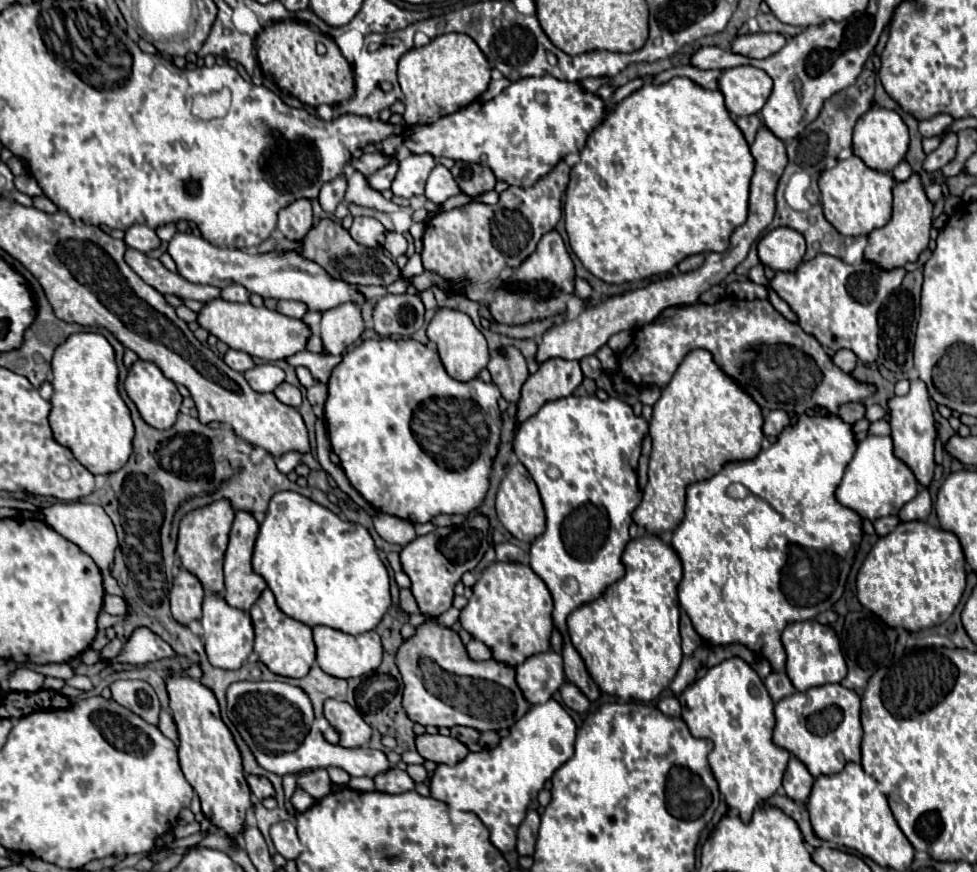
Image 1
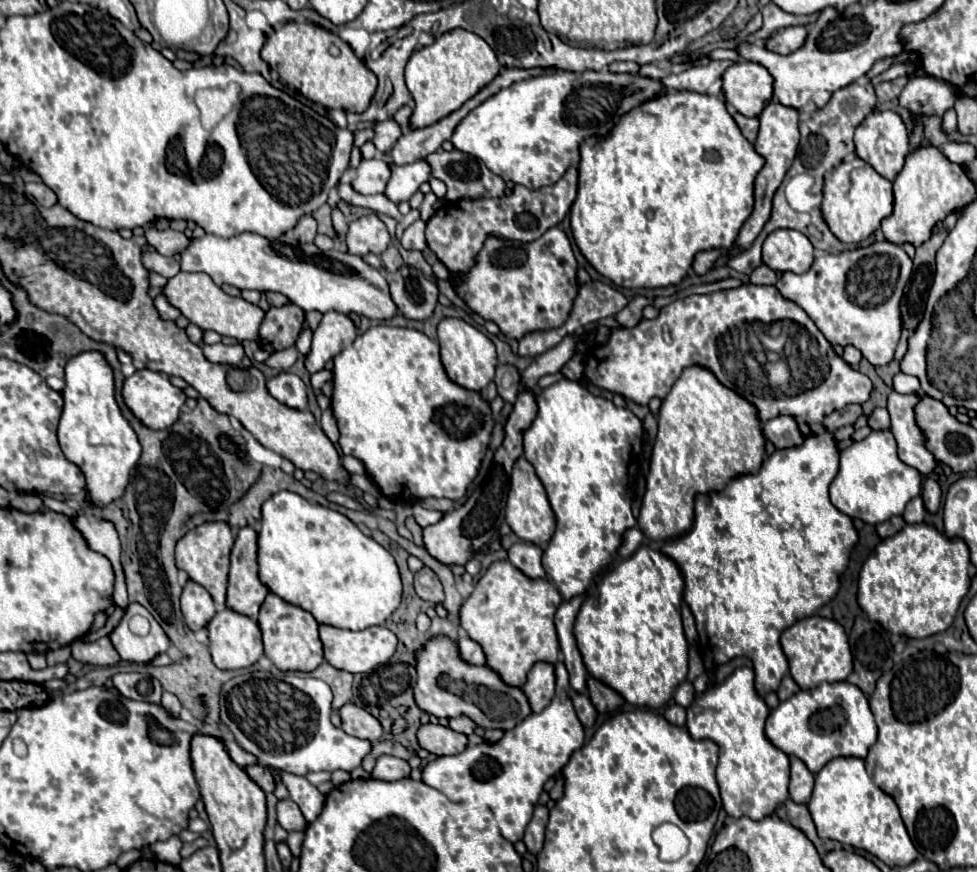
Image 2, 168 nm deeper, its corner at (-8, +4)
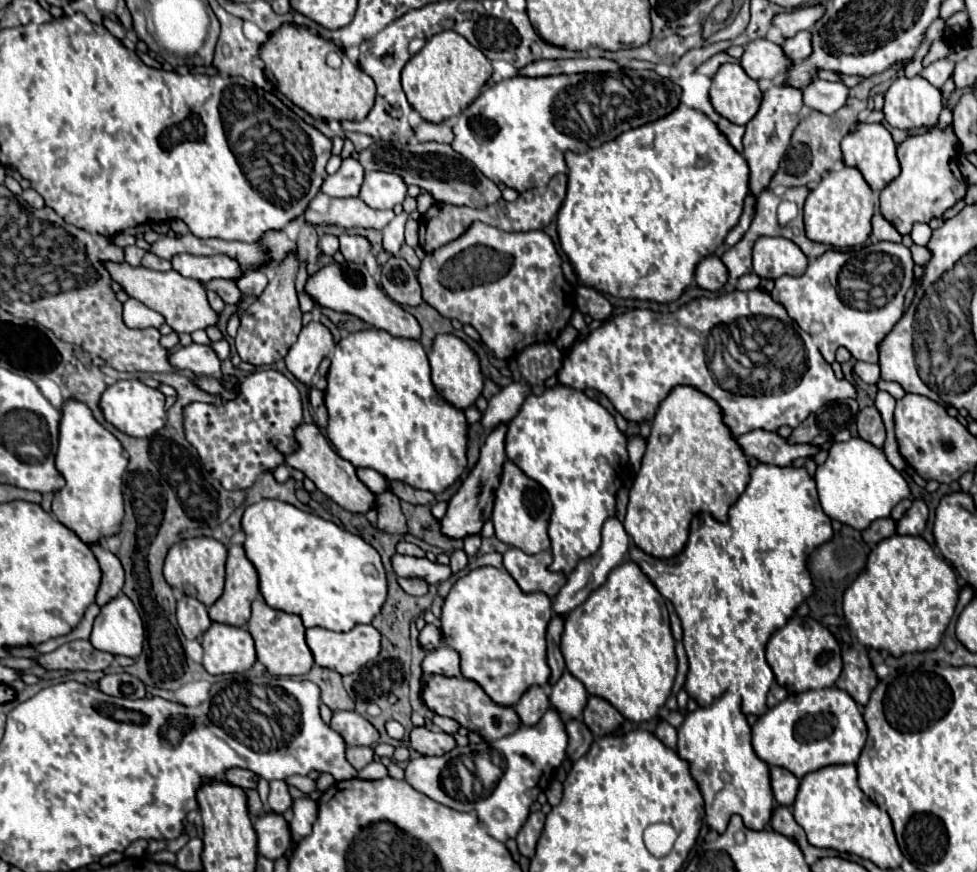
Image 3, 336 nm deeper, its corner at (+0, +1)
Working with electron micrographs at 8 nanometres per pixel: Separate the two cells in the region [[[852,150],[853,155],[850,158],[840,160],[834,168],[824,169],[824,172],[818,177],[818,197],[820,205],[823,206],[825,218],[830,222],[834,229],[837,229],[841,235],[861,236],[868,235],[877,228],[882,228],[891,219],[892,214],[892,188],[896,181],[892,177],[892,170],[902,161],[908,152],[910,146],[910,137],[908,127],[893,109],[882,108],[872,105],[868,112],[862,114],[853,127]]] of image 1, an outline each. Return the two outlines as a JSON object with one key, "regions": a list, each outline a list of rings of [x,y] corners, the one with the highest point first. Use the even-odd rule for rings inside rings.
{"regions":[[[[872,105],[868,112],[862,114],[853,127],[852,150],[854,156],[859,156],[869,168],[880,172],[892,173],[892,170],[902,161],[910,146],[908,127],[893,109]]],[[[859,156],[840,160],[834,168],[824,169],[818,177],[818,197],[823,206],[825,218],[841,235],[868,235],[877,228],[882,228],[891,219],[892,188],[896,181],[888,172],[869,168]]]]}

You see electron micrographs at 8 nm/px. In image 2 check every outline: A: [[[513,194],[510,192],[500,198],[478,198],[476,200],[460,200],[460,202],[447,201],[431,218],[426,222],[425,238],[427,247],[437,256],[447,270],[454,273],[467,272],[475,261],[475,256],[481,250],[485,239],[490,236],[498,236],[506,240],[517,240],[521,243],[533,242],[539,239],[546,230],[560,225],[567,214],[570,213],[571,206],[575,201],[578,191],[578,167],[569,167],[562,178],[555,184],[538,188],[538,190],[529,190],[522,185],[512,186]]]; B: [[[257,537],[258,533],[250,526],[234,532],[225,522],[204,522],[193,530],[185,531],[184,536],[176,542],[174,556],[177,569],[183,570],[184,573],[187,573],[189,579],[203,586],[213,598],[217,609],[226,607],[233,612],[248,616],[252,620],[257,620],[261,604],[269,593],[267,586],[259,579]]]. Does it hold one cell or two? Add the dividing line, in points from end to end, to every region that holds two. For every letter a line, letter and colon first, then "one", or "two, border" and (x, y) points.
A: one
B: two, border (235, 532), (233, 545), (229, 553), (229, 568), (225, 590), (226, 606)

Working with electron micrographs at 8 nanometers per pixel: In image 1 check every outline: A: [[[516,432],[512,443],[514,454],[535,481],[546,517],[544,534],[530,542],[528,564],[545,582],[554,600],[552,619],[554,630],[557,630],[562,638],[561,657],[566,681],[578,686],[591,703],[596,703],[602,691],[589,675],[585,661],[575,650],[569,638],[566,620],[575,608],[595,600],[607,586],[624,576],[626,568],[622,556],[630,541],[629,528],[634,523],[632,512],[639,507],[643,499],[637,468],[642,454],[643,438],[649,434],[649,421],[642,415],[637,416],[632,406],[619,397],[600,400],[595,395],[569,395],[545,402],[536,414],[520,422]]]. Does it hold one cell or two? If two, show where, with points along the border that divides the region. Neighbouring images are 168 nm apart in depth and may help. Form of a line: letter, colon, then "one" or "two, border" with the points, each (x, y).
A: one

